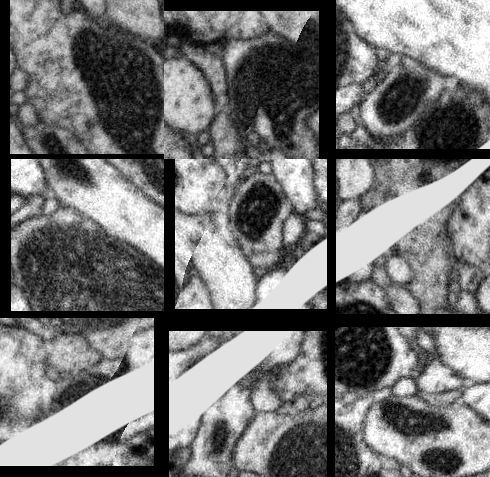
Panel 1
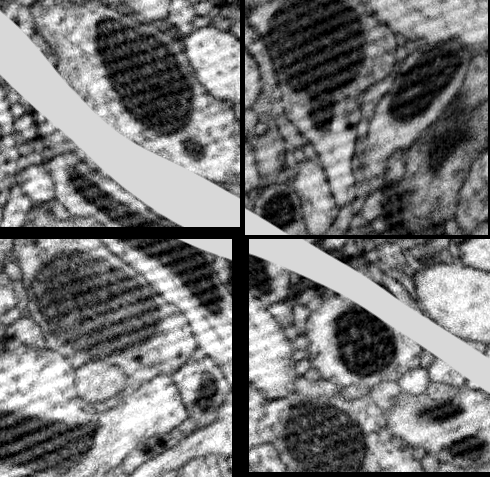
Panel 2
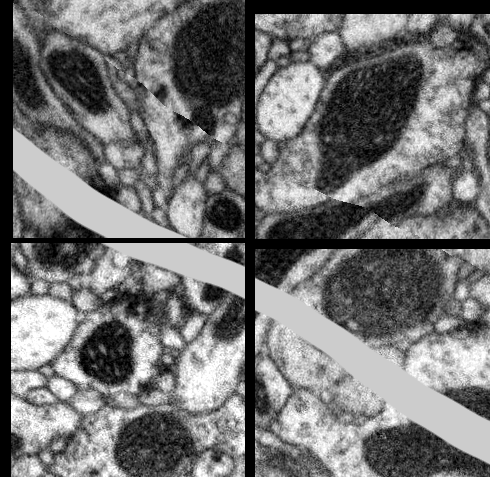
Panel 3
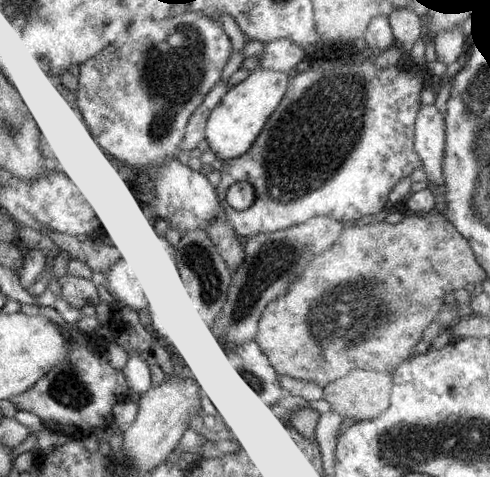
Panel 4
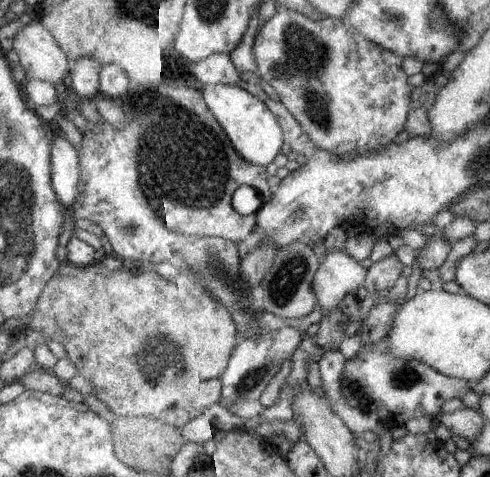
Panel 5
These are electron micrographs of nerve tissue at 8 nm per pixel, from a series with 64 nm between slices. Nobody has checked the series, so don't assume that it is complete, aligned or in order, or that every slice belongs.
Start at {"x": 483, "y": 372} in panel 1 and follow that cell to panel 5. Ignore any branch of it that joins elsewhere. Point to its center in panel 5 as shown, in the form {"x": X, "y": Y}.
{"x": 458, "y": 335}

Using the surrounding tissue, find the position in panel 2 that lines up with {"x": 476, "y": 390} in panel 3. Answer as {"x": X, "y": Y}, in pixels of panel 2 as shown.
{"x": 0, "y": 413}

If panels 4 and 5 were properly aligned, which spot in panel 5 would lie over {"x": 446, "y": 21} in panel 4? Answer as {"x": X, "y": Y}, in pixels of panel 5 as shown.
{"x": 40, "y": 64}

